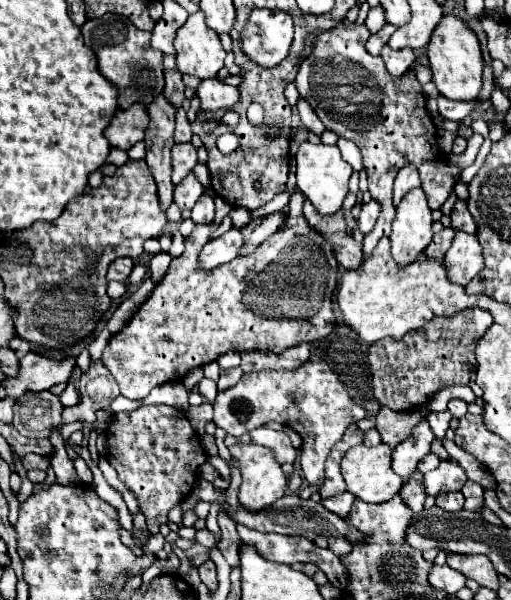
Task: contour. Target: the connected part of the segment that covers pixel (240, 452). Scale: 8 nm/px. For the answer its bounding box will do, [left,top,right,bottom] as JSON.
[230,445,288,513]

